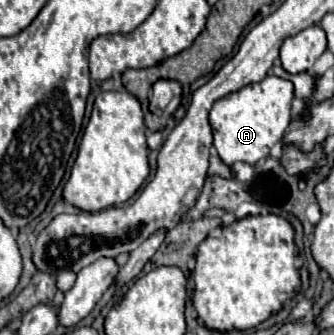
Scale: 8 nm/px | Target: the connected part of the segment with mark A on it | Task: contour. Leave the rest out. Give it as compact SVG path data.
M267 75L263 81L251 83L219 99L209 113L209 123L213 129L213 147L221 161L231 167L237 161L255 165L257 161L267 159L271 147L283 139L291 123L291 101L293 83L275 75Z

